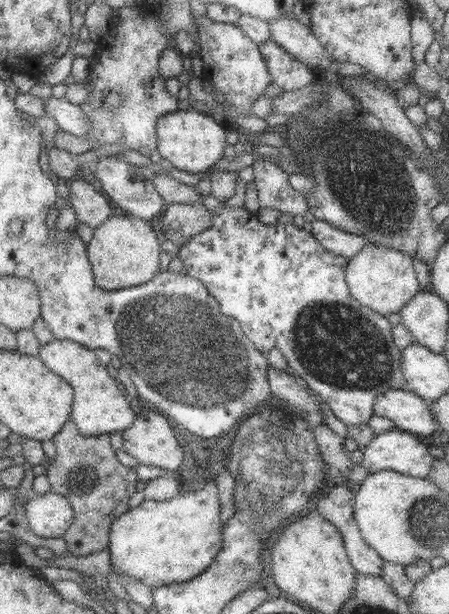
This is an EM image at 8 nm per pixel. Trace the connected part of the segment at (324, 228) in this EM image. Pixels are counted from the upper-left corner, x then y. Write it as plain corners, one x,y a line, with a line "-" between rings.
316,219
312,223
311,234
320,242
320,245
330,253
346,257
348,261
359,252
363,246
369,244
369,239
363,235
346,233
343,229

